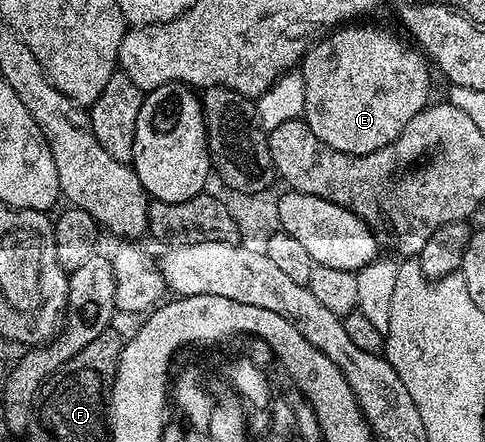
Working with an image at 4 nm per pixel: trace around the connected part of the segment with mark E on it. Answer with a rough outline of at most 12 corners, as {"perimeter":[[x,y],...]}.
{"perimeter":[[346,24],[299,63],[303,121],[370,154],[430,105],[420,49]]}

